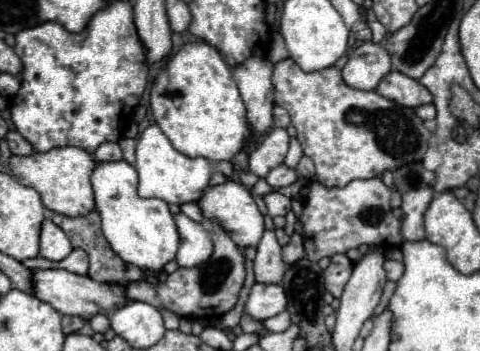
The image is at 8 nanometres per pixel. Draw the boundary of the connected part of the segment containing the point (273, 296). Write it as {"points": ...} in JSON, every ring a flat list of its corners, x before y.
{"points":[[263,283,253,285,245,305,245,313,249,313,253,319,259,319,259,321,275,317,285,309,287,309,287,297,283,293,283,287,263,285]]}

